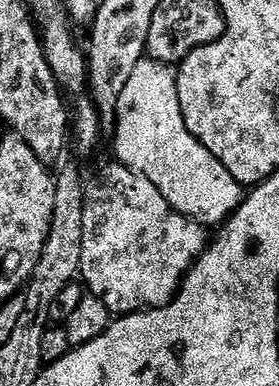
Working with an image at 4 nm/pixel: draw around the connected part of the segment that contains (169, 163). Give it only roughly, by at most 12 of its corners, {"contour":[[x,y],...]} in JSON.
{"contour":[[137,63],[114,160],[219,227],[245,189],[185,127],[176,70]]}

